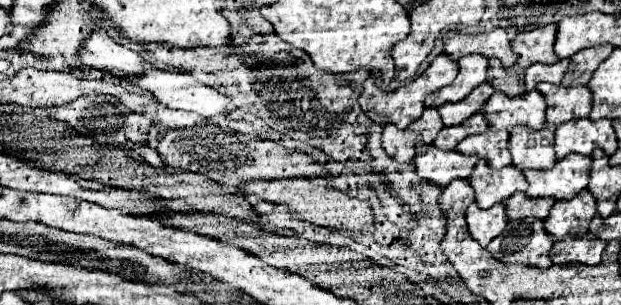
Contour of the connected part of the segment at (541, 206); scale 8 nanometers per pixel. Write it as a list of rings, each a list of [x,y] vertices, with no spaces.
[[[514,193],[514,197],[506,199],[506,211],[508,219],[520,219],[520,217],[538,217],[546,219],[554,201],[546,201],[546,197],[526,197],[524,193]]]

